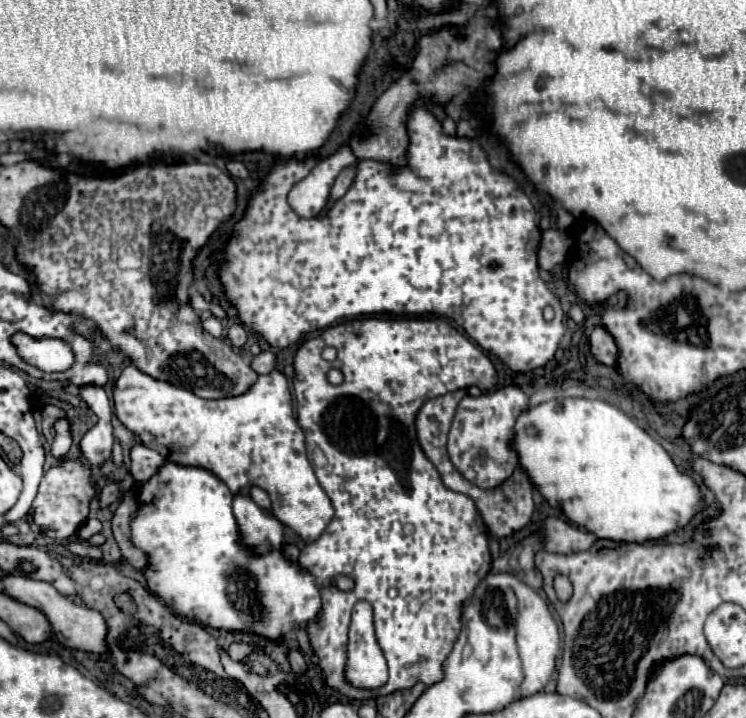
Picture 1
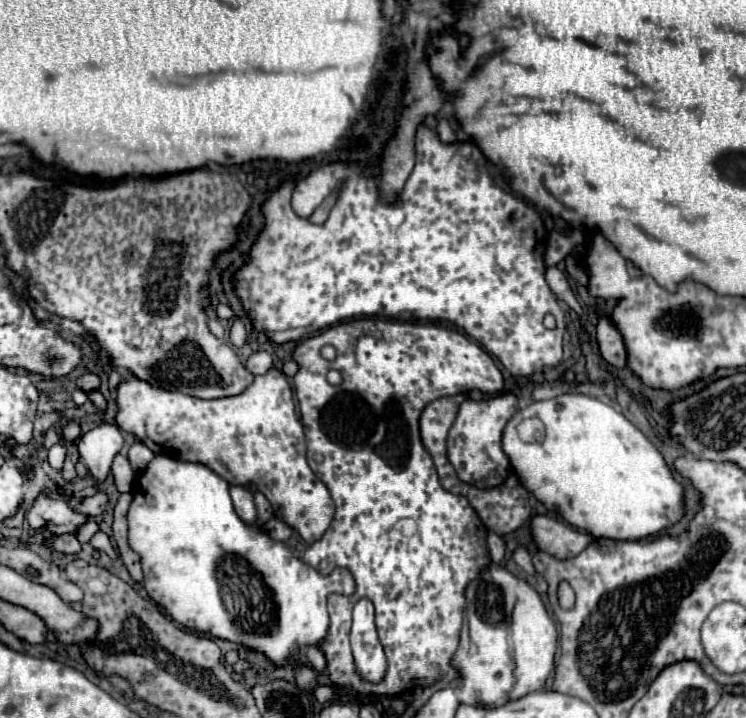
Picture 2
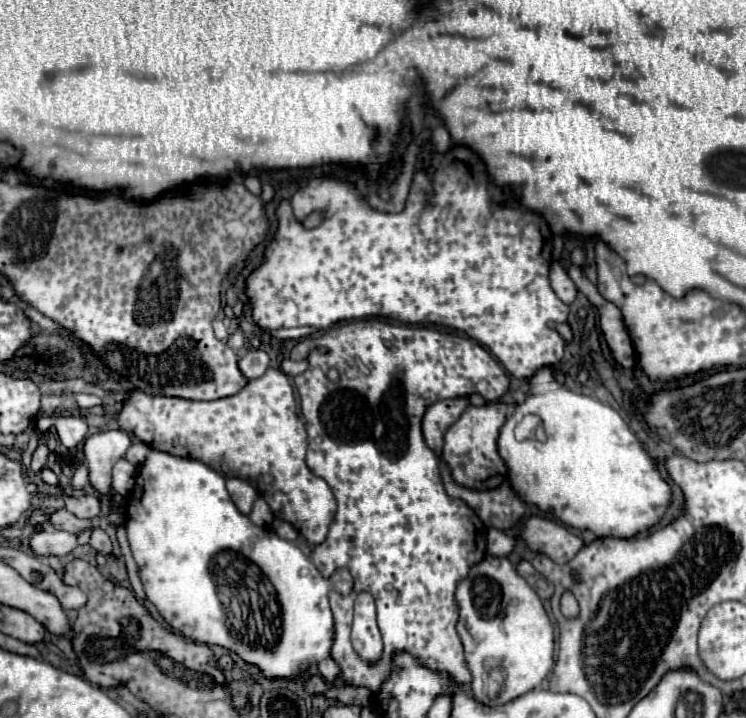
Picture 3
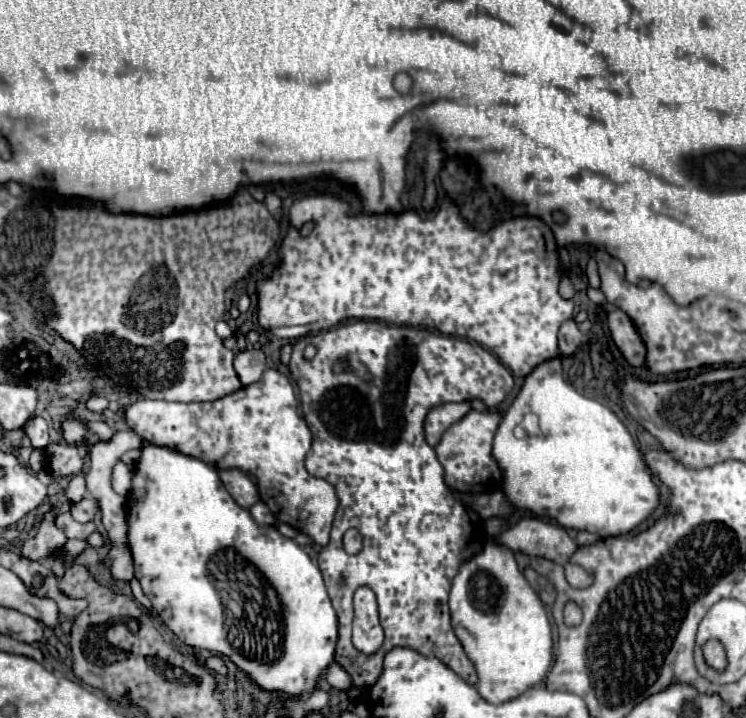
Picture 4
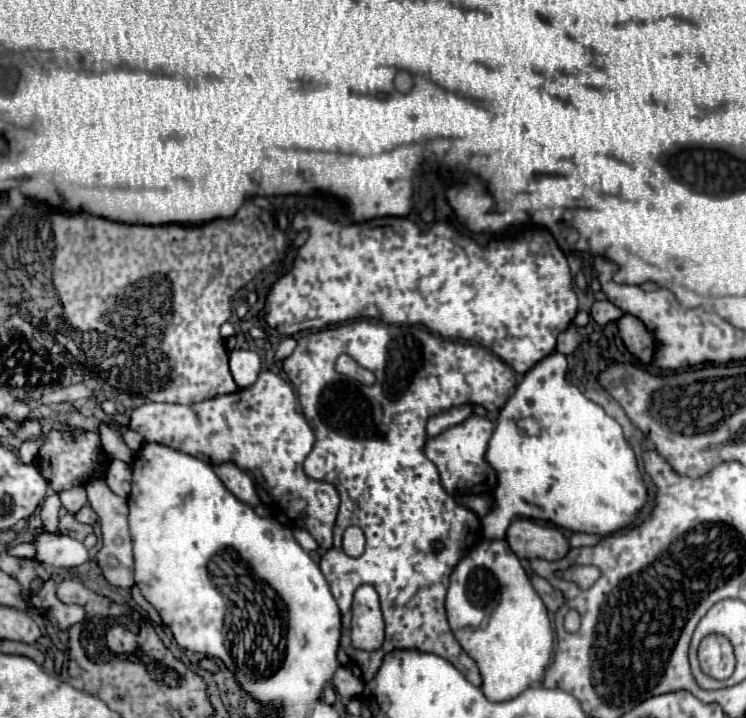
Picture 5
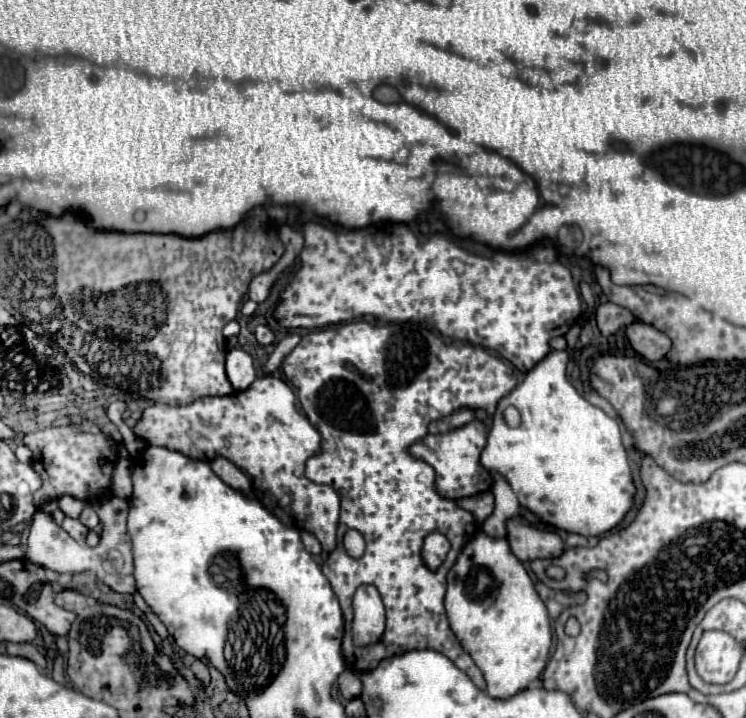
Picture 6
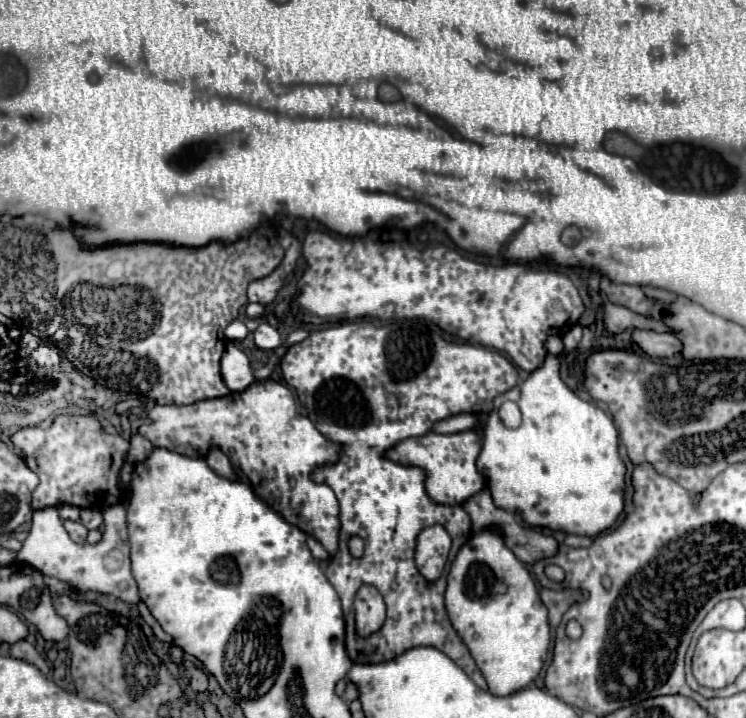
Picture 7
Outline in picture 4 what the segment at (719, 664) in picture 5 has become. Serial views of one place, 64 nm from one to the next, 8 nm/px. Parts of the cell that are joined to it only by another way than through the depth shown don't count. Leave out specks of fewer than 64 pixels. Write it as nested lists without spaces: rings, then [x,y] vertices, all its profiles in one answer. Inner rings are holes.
[[[708,642],[704,646],[704,654],[706,654],[706,660],[710,666],[714,666],[716,670],[722,670],[724,668],[724,648],[718,644],[718,642]]]

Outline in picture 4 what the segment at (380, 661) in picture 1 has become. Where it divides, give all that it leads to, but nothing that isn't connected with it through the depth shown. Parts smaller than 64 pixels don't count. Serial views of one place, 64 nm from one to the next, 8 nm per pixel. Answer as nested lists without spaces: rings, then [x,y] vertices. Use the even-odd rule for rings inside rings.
[[[362,586],[354,594],[354,628],[352,644],[362,654],[374,654],[380,650],[384,630],[378,622],[378,604],[374,592]]]

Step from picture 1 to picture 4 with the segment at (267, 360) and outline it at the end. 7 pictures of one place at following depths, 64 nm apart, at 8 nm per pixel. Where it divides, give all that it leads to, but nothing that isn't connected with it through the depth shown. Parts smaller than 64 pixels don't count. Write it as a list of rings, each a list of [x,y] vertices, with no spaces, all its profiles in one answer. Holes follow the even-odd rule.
[[[244,350],[234,358],[234,368],[244,386],[256,382],[266,370],[266,356],[262,350]]]

